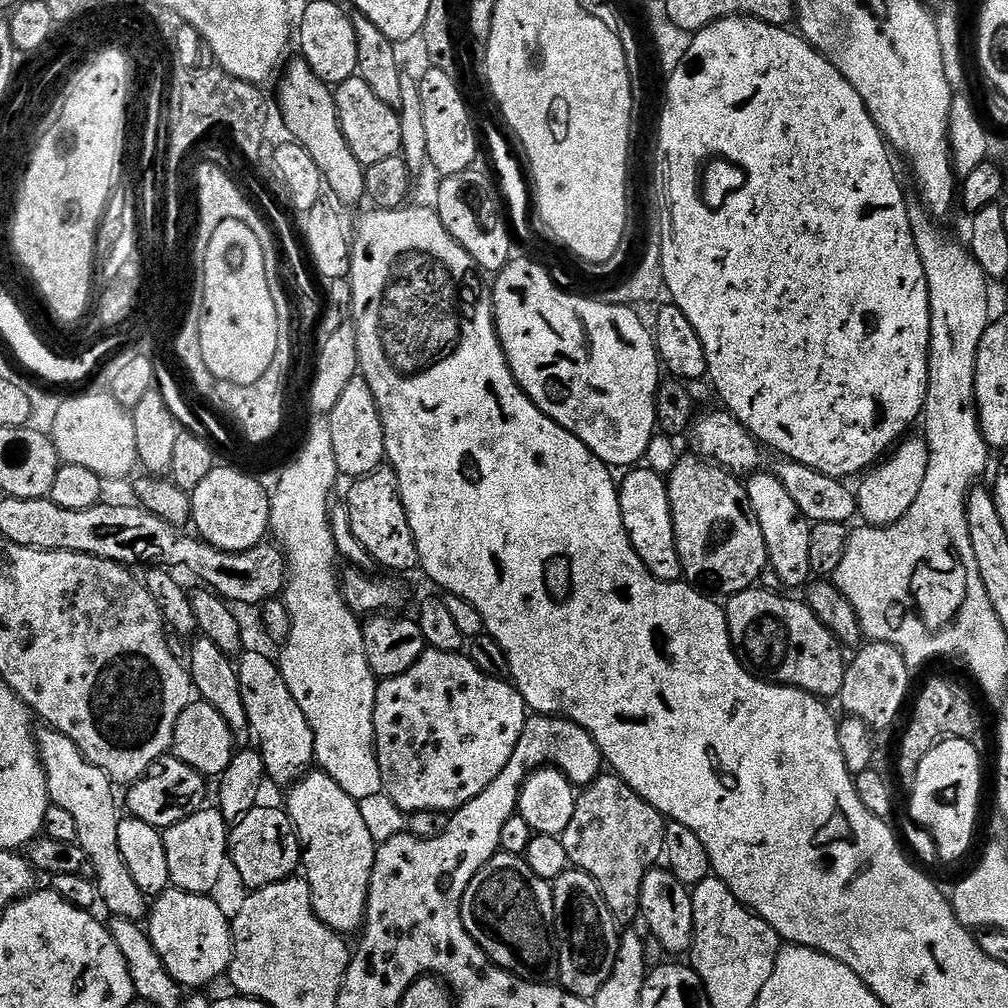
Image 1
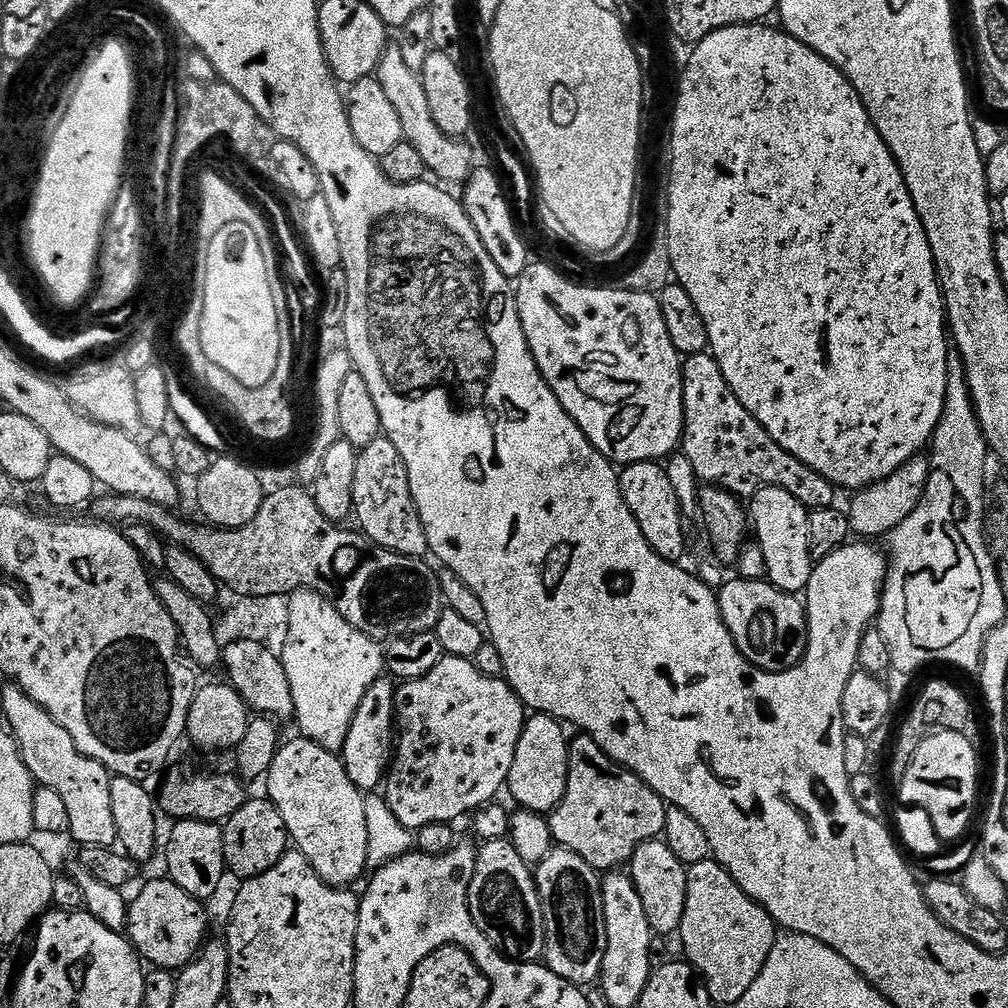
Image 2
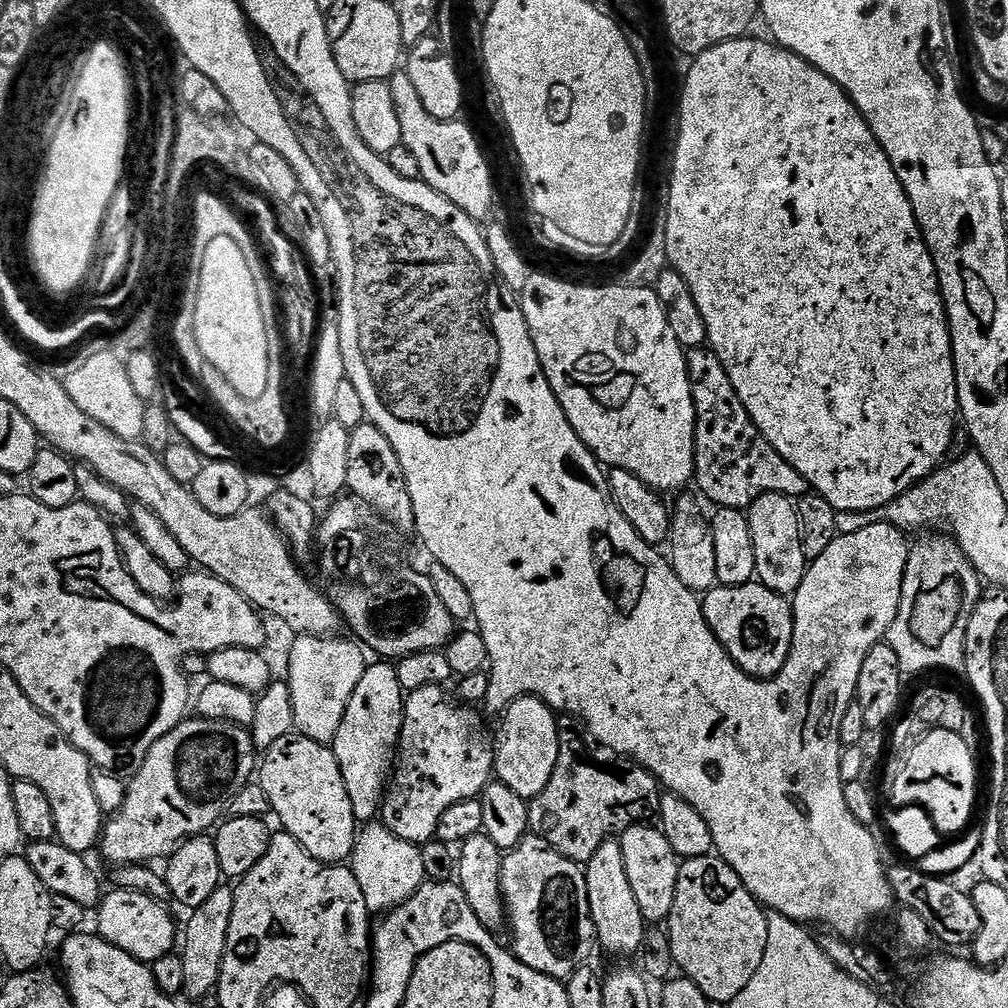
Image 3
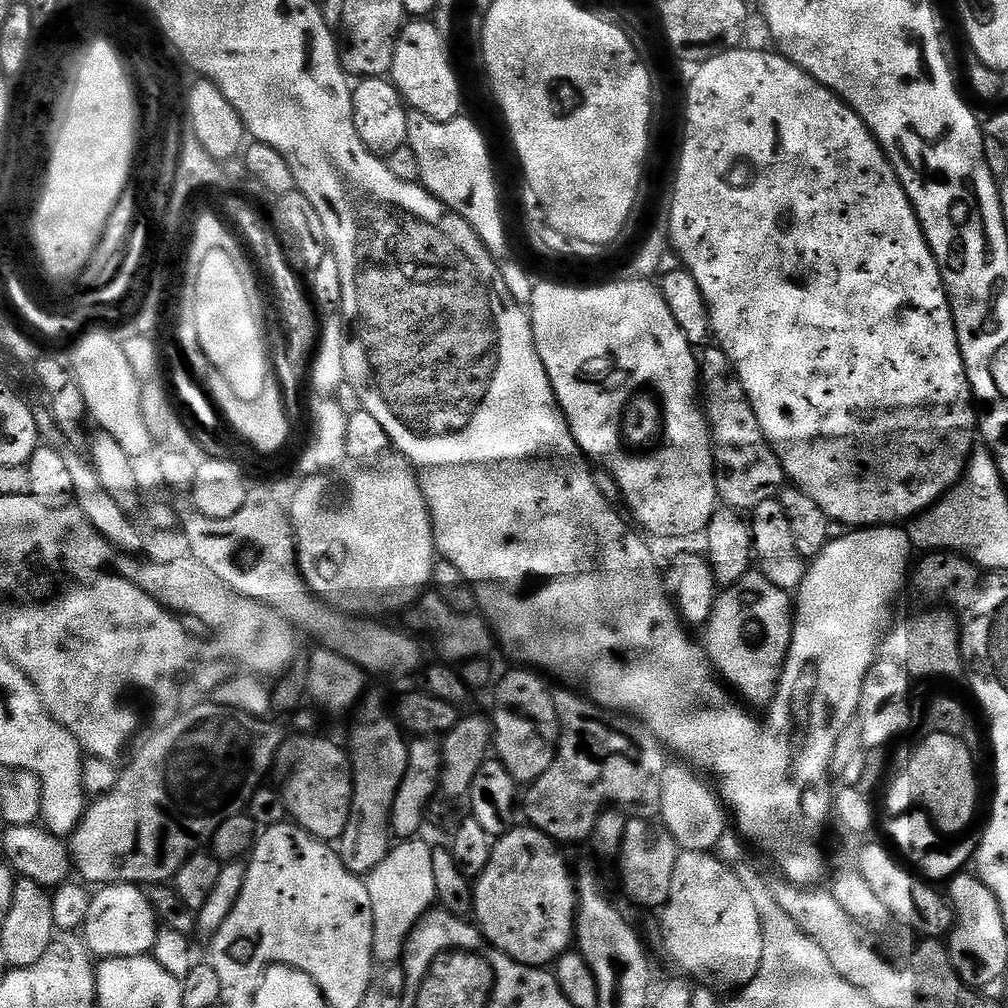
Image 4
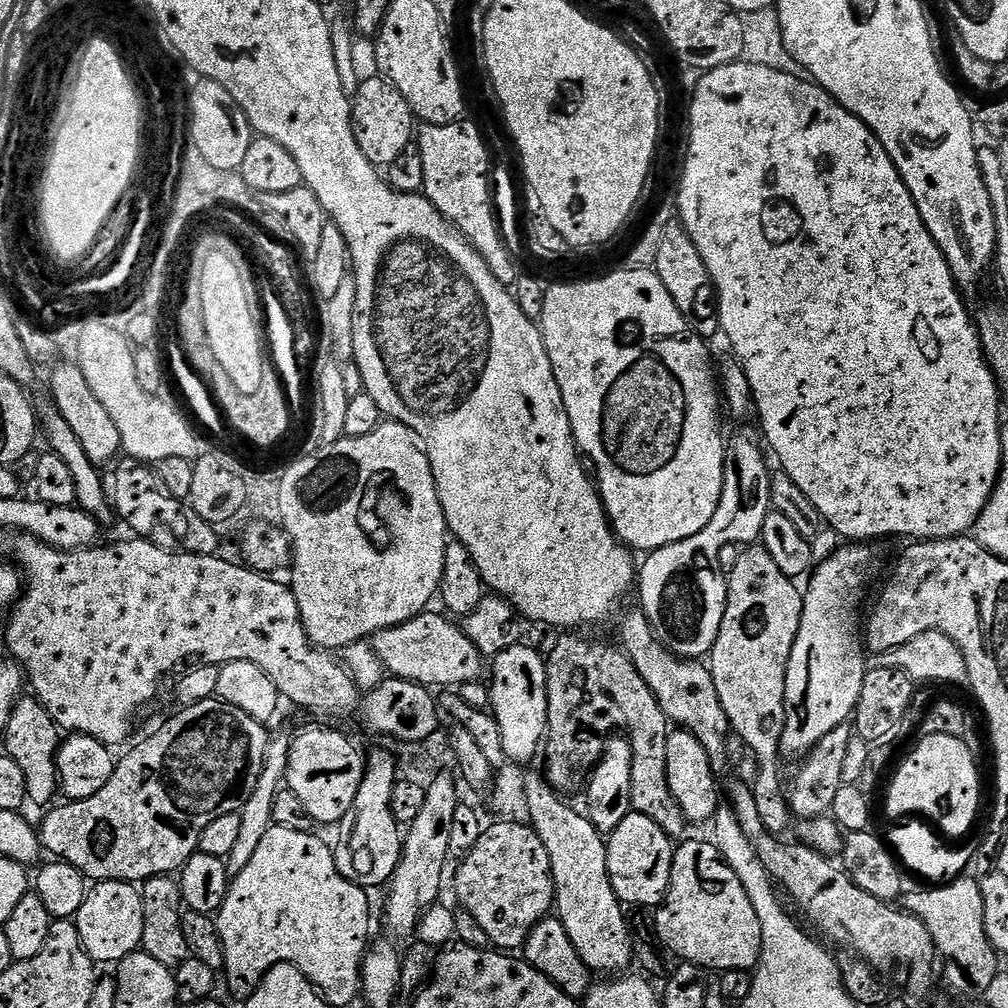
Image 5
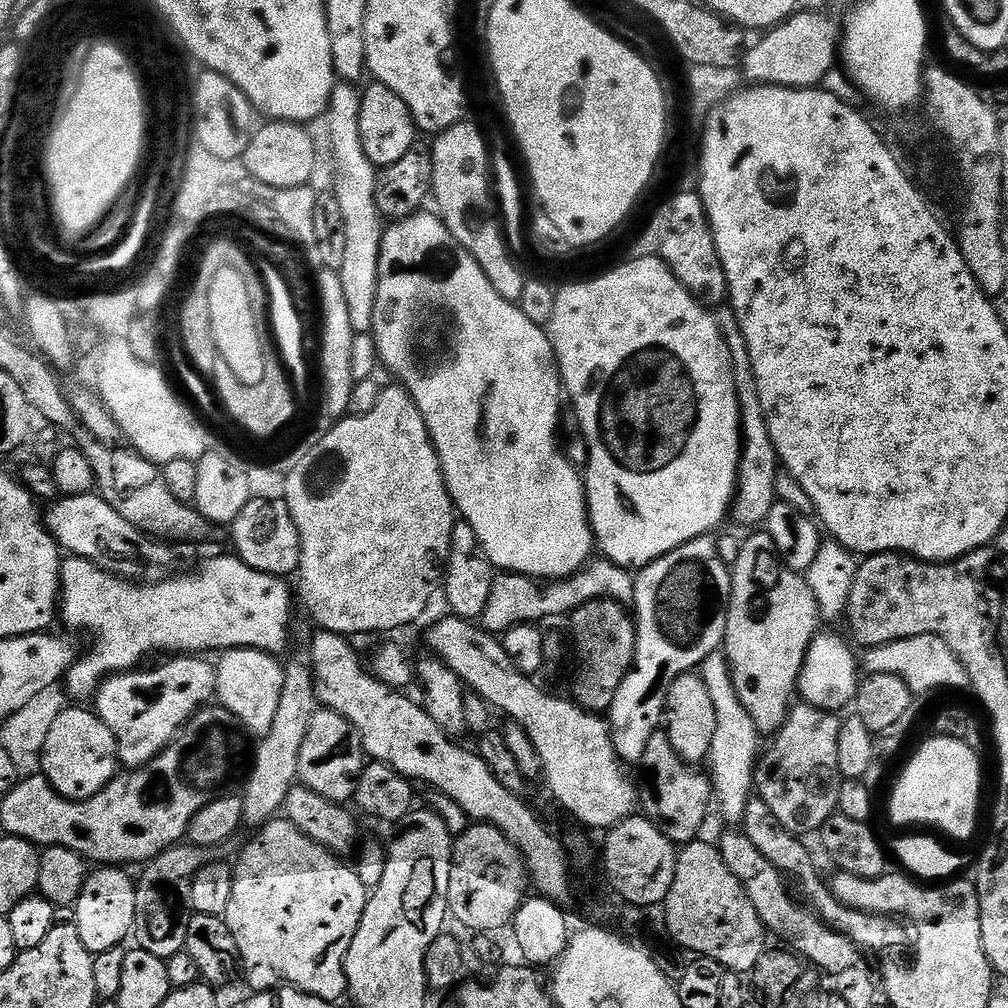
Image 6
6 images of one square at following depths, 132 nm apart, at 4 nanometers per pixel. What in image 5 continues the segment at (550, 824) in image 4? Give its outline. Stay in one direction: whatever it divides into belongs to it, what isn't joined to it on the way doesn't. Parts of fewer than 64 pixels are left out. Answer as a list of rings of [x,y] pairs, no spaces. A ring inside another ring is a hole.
[[[584,634],[557,635],[560,637],[552,653],[548,652],[546,656],[548,783],[560,794],[567,794],[579,784],[581,787],[586,773],[596,767],[602,755],[602,744],[596,741],[594,733],[588,732],[588,712],[600,712],[596,720],[608,734],[624,730],[632,720],[632,810],[653,820],[668,836],[683,837],[683,832],[689,831],[690,825],[670,790],[666,772],[666,742],[670,731],[668,716],[658,706],[650,686],[646,686],[642,674],[638,674],[634,662],[621,645],[619,648],[616,644],[580,635]]]

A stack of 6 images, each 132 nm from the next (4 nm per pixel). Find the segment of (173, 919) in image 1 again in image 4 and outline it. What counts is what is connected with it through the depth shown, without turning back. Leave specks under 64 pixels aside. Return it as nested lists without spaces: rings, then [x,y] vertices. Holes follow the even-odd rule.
[[[105,884],[93,895],[82,929],[82,939],[93,957],[146,956],[155,949],[158,913],[151,899],[140,892],[134,884]]]

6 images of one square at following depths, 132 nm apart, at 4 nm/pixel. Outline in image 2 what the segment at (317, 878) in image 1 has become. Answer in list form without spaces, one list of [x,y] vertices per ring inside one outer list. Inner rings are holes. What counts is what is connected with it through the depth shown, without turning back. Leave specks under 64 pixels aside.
[[[295,738],[281,743],[276,751],[274,762],[266,777],[268,784],[267,799],[282,814],[282,822],[286,822],[286,830],[294,845],[295,851],[301,852],[310,862],[310,866],[318,874],[322,882],[331,888],[347,889],[363,872],[369,871],[367,862],[367,846],[369,837],[366,832],[365,793],[356,788],[350,775],[344,768],[344,761],[339,755],[319,748],[313,740]]]

